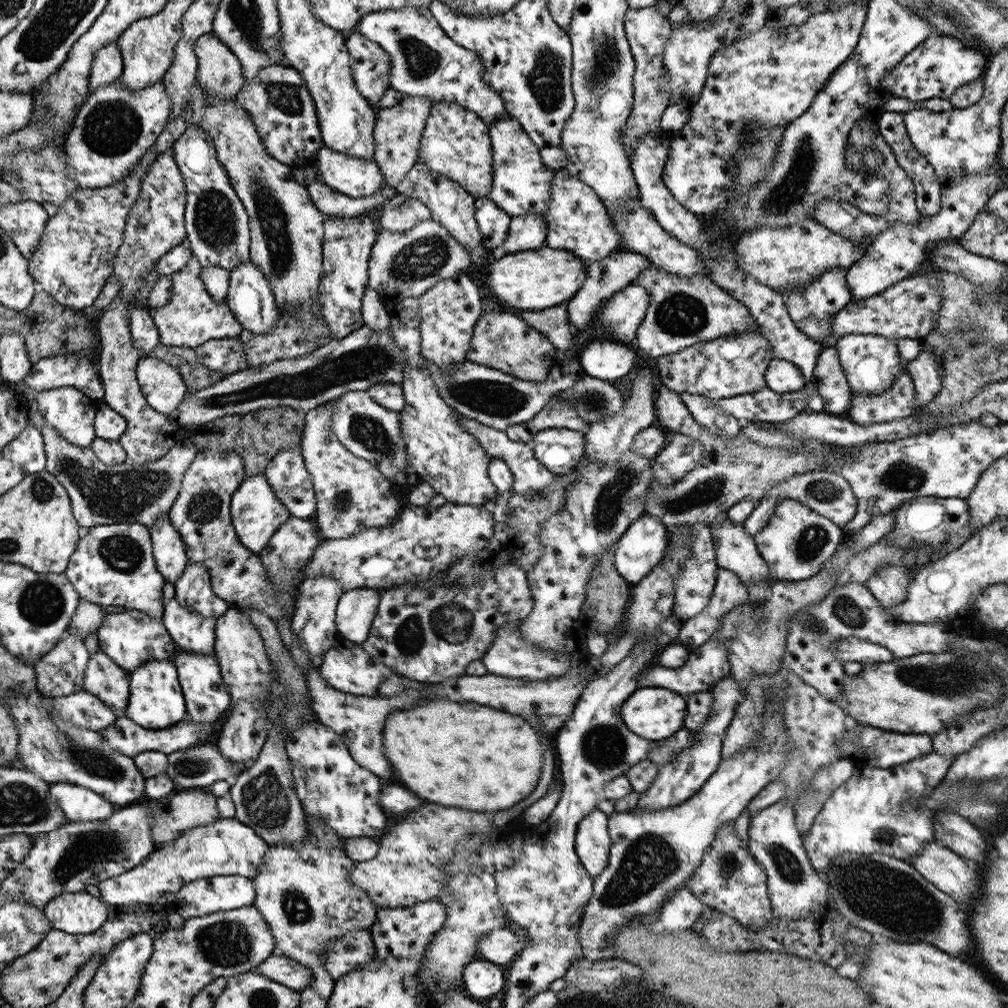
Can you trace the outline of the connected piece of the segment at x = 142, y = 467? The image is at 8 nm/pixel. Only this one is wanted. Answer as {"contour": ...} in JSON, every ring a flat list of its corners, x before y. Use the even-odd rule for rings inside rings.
{"contour":[[27,401,26,421,33,424,44,436,45,470,53,473,68,490,73,502,73,515,84,528,105,524,139,522,151,528,161,516,169,513,181,492,185,472,196,458,196,438,191,436,189,444,173,446,162,458,154,462,134,464,130,459,117,465,104,464,89,448,80,448,67,441,45,419,37,401]]}

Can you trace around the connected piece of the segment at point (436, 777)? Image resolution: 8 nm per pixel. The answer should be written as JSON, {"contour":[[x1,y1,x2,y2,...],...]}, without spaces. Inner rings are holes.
{"contour":[[422,700,422,704,412,710,394,712,384,726,383,746,394,766,396,778,428,802,472,812,496,812,514,806,516,800,524,800,540,780,544,744,534,728,520,716,474,702,462,702,460,706,450,700]]}

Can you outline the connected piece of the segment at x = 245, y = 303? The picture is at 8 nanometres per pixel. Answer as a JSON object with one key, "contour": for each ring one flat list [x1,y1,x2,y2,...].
{"contour":[[252,262,238,265,229,275,229,293,224,301,233,311,238,321,241,321,242,328,251,334,260,336,268,334,271,328,275,327,280,317,277,298,274,297,274,290,269,281,265,279,262,269]]}

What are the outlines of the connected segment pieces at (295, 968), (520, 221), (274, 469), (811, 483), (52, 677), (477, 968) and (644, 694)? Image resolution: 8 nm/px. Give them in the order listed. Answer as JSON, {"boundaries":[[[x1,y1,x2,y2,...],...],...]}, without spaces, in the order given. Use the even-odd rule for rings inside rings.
{"boundaries":[[[275,952,255,969,278,984,286,985,294,991,306,989,312,983,313,972,297,960]],[[542,212,513,217,510,228,508,228,508,238,504,240,502,248,498,249,497,255,543,248,545,247,547,230,545,215]],[[287,448,275,456,264,475,292,517,306,519,317,513,316,490,305,467,303,453,297,448]],[[814,471,791,476,786,480,778,481,762,497,762,499,772,497,780,499,782,497,782,499,796,500,840,527,843,527,854,518,858,506,849,482,842,475,832,471]],[[67,636,35,663,37,690,48,699,82,691,88,662,83,636]],[[478,957,464,967,462,982,462,991,486,1002,504,988,504,973,500,965]],[[640,688,626,700,620,714,622,714,622,722,633,734,638,734,640,738,648,741,662,741,682,728,686,716,686,702,682,696,666,688]]]}

